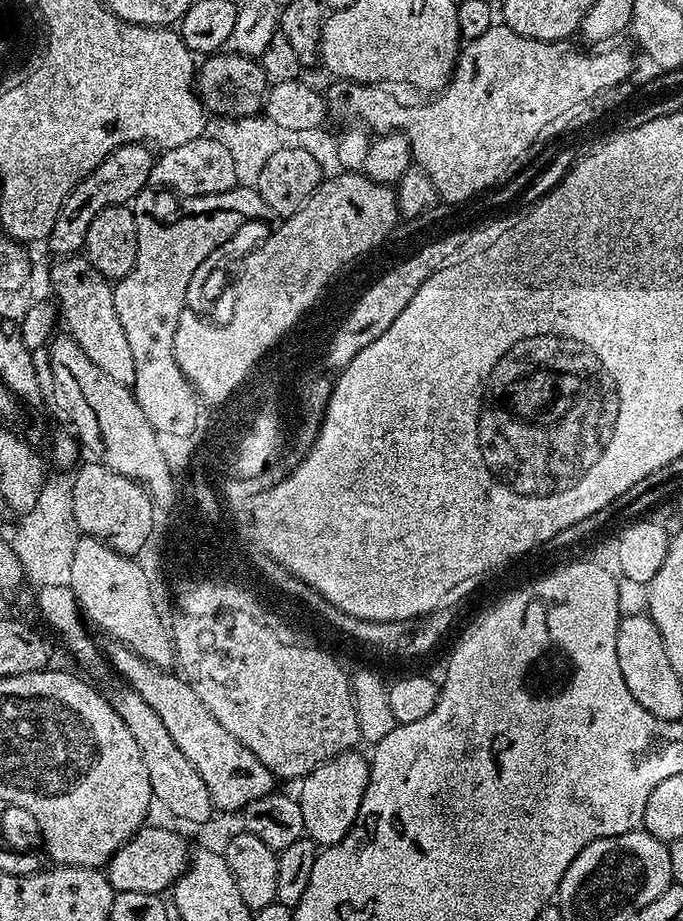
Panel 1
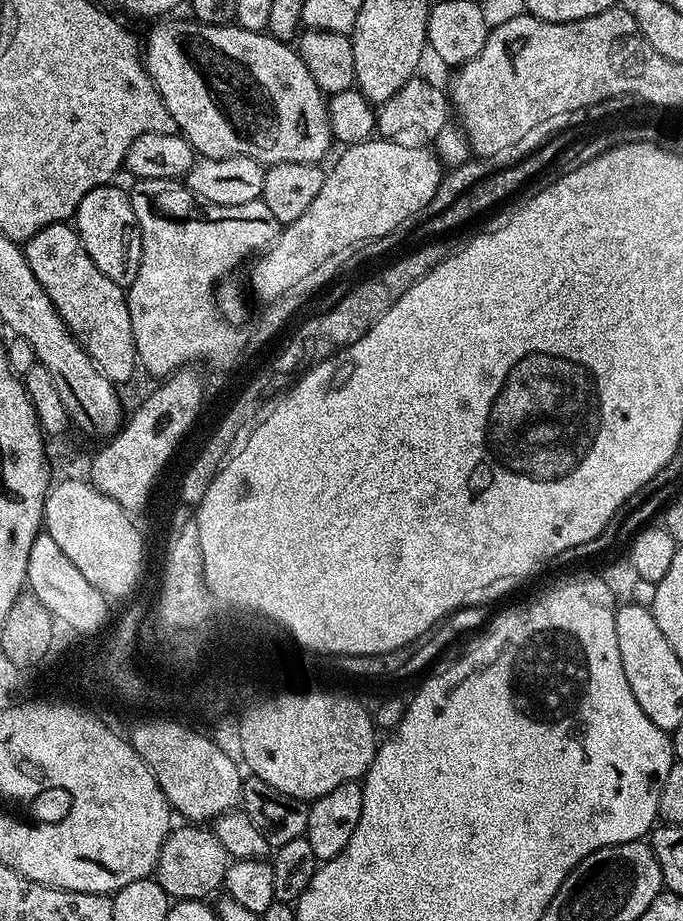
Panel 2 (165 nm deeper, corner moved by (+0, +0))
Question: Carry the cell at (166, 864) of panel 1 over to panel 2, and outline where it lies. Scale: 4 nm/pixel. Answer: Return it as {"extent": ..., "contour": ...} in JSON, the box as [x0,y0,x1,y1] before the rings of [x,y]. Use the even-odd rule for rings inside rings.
{"extent":[154,826,230,901],"contour":[[[204,826],[184,827],[188,828],[173,827],[169,831],[156,863],[154,878],[173,901],[204,900],[211,892],[221,891],[230,857],[212,830]]]}

